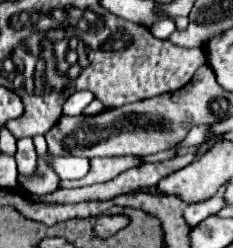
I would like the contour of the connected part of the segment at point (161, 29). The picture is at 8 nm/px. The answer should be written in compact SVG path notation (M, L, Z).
M162 19L152 25L150 31L158 39L166 40L175 31L176 26L172 19Z

